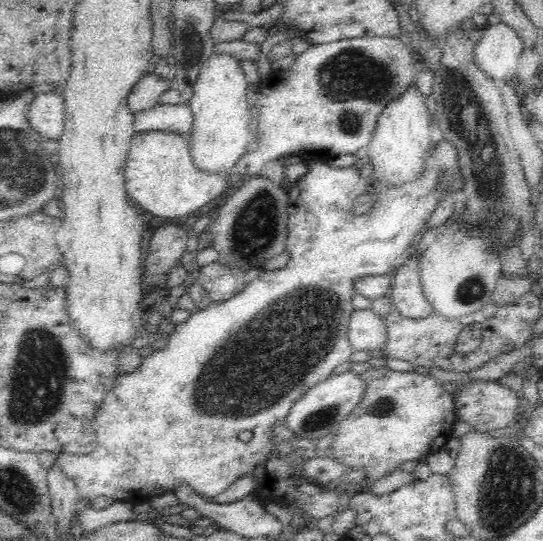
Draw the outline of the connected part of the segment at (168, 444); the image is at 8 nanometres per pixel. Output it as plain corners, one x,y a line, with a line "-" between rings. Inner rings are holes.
444,142
430,150
428,158
426,158
426,168
424,168
424,174
420,180
416,182
408,182
406,184
397,187
388,187
387,189
377,190
375,194
375,203
373,209
370,209
366,214
354,214
352,206
354,198
368,192
370,186
372,186
372,178
369,178
369,182
360,177
360,172
356,168
332,168
327,163
314,161
310,162
310,166
307,166
307,172
299,179
296,180
289,190
289,211
290,221
287,227
290,228
288,232
288,240
286,244
286,252
290,254
291,260
286,266
279,269
273,269
272,271
260,272
259,275
252,275
249,277
245,287
232,298
223,300
222,302
213,302
209,307
204,310
190,311
189,317
175,324
174,330
168,335
168,344
163,350
153,351
150,356
146,356
142,359
142,364
134,370
134,372
126,374
118,374
112,389
106,393
102,404
96,410
94,414
94,420
92,420
92,427
94,427
94,433
96,433
96,440
98,446
94,449
94,452
90,455
70,455
60,454
57,455
55,462
58,463
65,475
72,479
77,486
78,498
81,504
86,502
92,502
98,497
110,497
112,500
121,500
128,502
132,505
149,502
153,496
170,492
178,485
188,485
192,492
196,495
207,496
212,498
220,492
224,492
234,479
242,474
251,474
256,481
255,492
257,496
261,498
263,502
277,502
284,507
301,508
304,514
308,518
323,519
325,516
330,516
338,510
339,495
341,489
327,490
328,484
320,484
314,481
312,478
307,477
296,466
302,462
302,456
293,456
286,454
278,454
278,450
275,450
270,443
272,438
272,424
274,422
283,422
284,416
288,414
288,410
294,406
294,402
305,393
306,390
313,388
327,380
332,375
332,370
339,364
346,362
350,358
350,354
354,351
348,340
348,320
350,320
350,314
354,310
352,307
352,296
356,294
354,291
354,280
356,278
362,278
362,276
368,275
381,275
390,273
394,267
401,265
408,259
408,256
412,254
410,252
413,240
422,239
427,229
426,220
434,212
436,204
438,204
438,198
442,194
439,183
439,173
442,170
448,170
448,173
452,173
454,176
454,182
451,184
451,188
460,191
462,186
462,178
457,174
458,162
456,162
456,150
454,146
451,146
448,142
-
244,430
250,430
252,432
252,438
248,442
241,442
238,439
238,434
244,432

